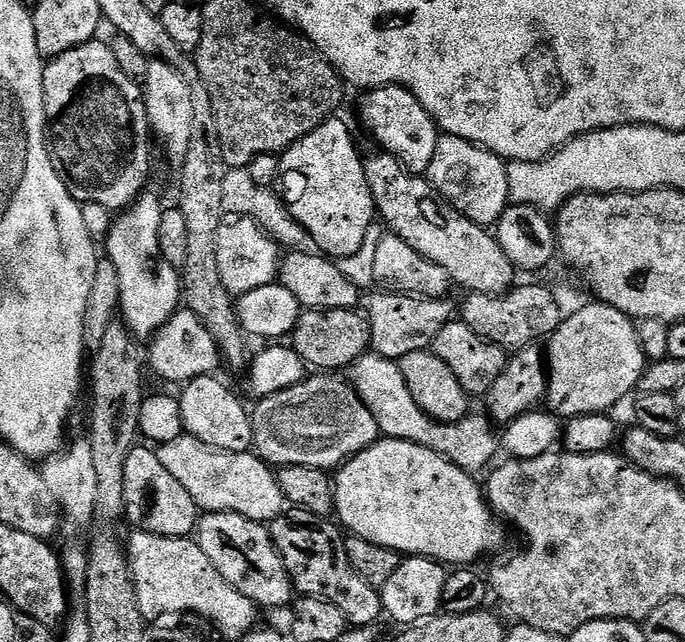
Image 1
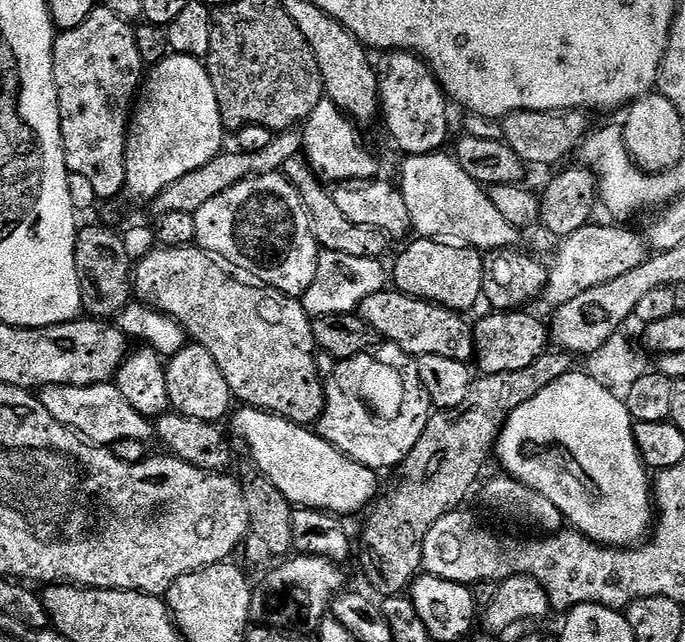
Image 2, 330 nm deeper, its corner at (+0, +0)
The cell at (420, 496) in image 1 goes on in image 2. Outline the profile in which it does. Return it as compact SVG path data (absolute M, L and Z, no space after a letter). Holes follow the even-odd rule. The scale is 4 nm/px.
M247 406L237 407L231 413L231 420L233 430L248 443L251 463L296 508L319 508L345 518L351 512L363 513L373 503L377 473L330 446L311 427Z

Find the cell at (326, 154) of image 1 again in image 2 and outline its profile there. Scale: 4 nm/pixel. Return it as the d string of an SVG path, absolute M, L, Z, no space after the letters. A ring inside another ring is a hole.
M323 99L314 106L302 128L304 137L303 155L316 175L325 182L351 182L371 180L377 175L376 160L364 149L357 125L345 116L344 111L330 99Z

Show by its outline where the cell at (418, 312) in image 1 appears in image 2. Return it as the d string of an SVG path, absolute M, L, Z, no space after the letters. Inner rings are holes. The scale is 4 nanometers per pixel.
M419 238L413 239L413 244L401 254L396 260L396 265L390 268L390 280L394 285L395 291L406 294L407 296L413 296L419 300L428 300L431 304L440 304L443 308L453 308L455 312L461 314L467 313L467 308L472 308L476 303L481 303L484 294L484 283L482 282L482 270L484 269L484 256L477 252L474 248L459 248L458 246L446 246L445 244L439 244L433 240L421 240Z

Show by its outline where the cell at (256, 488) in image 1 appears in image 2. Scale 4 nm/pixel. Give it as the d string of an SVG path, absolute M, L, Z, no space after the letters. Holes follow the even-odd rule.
M115 383L91 384L90 386L49 384L39 389L38 398L42 402L42 406L46 406L50 418L54 418L62 426L72 429L77 436L87 440L90 444L111 446L123 440L148 442L153 439L153 421L147 416L138 414L138 410L134 410L134 406L130 406L130 402L126 402L126 398L122 398Z

